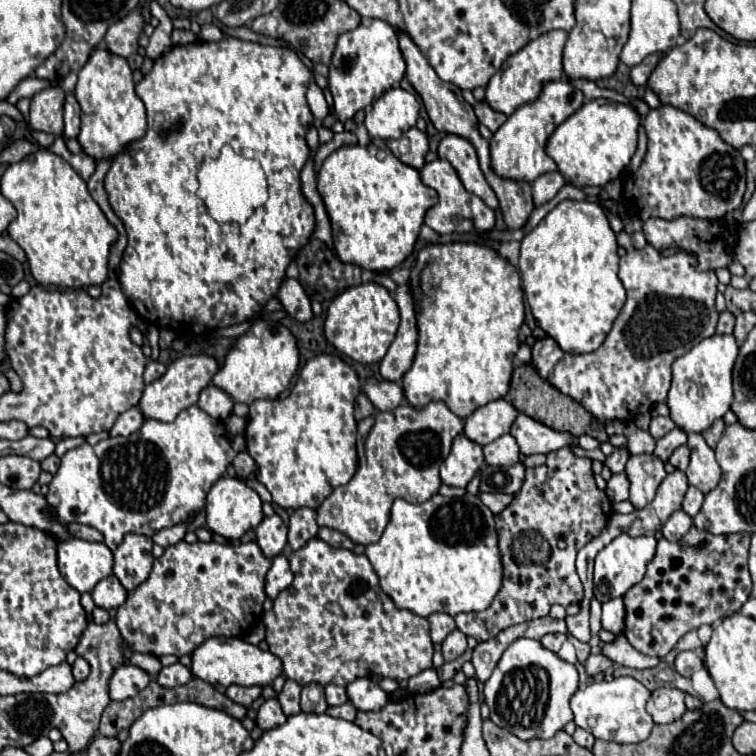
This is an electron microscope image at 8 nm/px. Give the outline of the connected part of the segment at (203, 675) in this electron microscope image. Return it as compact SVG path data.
M210 637L206 639L202 645L198 645L192 651L192 663L190 663L190 671L192 675L196 675L198 679L204 679L212 685L270 685L280 673L282 673L282 663L276 655L272 655L270 651L262 651L260 647L242 641L242 639L234 639L234 637Z

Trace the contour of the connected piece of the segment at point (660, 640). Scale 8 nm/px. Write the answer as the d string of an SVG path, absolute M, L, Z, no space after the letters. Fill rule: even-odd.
M692 527L676 543L658 541L646 575L622 597L626 607L624 635L644 655L664 657L682 635L700 625L718 625L726 615L738 613L748 601L752 579L748 573L748 533L708 535Z

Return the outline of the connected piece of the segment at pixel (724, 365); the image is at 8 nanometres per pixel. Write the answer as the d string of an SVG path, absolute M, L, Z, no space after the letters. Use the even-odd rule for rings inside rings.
M712 335L700 341L672 365L672 387L668 391L668 407L672 421L686 433L702 433L716 419L724 417L732 403L732 367L738 357L734 335Z

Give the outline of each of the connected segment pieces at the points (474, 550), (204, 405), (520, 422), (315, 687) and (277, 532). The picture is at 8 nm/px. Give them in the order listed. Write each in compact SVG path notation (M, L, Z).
M436 493L420 505L396 499L388 527L384 529L380 541L366 547L366 557L380 579L382 591L392 597L396 607L408 609L420 617L428 617L432 613L448 613L454 617L458 613L484 611L490 607L504 579L494 513L480 501L478 495L470 493L462 497L442 497Z
M208 385L202 389L200 393L200 399L198 399L198 407L204 409L210 417L216 417L216 419L226 419L232 415L232 407L234 407L234 401L232 397L218 389L216 385Z
M518 413L518 417L514 419L514 423L510 427L510 435L516 439L522 455L550 453L550 451L570 445L570 441L572 441L572 437L568 433L554 431L524 413Z
M310 683L302 689L302 711L304 713L324 713L328 709L324 687L318 683Z
M278 515L262 519L260 527L256 527L256 543L260 545L264 557L272 559L284 551L284 547L288 543L286 533L288 533L288 529Z

